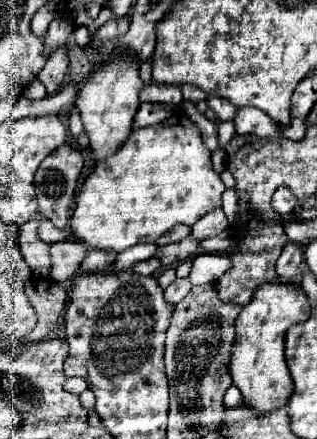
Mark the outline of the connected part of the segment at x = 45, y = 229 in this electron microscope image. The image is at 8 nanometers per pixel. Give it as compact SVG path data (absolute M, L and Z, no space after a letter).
M41 220L37 234L39 234L39 238L41 238L43 242L61 242L61 240L67 240L67 238L71 236L67 230L55 228L49 220Z

